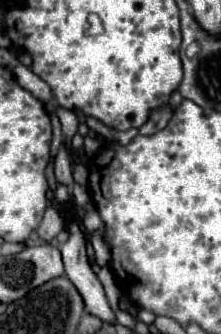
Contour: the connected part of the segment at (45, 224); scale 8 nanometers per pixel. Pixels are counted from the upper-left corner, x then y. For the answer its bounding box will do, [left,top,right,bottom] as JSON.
[38,206,64,242]

